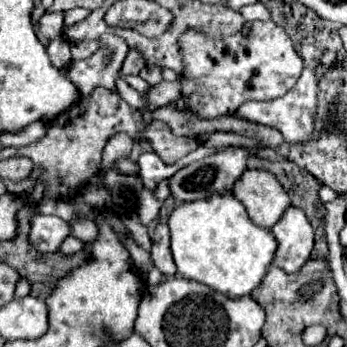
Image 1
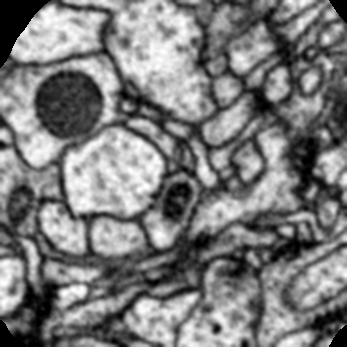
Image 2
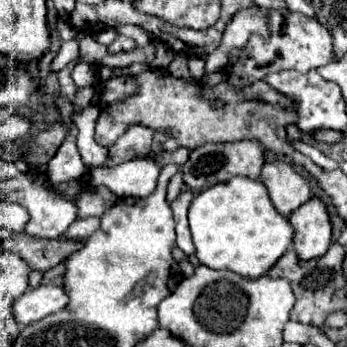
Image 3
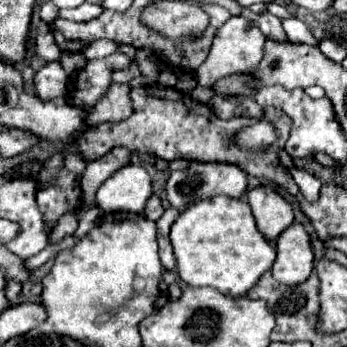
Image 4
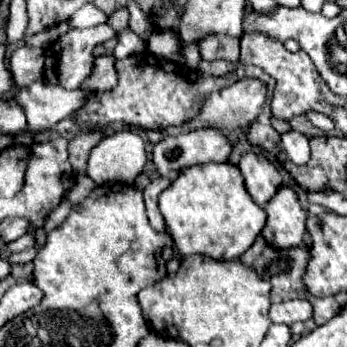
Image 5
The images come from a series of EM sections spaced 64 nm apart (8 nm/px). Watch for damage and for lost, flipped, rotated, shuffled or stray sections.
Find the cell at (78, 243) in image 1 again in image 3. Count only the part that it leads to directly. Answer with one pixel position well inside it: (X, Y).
(82, 228)

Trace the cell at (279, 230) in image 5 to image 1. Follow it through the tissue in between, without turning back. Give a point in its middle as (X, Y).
(296, 238)

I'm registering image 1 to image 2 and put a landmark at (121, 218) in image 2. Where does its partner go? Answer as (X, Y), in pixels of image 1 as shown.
(243, 210)

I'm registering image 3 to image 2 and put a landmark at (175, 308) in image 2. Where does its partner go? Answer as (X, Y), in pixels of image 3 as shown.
(293, 89)

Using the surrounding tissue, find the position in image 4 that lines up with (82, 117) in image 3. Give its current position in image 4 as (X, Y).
(68, 133)

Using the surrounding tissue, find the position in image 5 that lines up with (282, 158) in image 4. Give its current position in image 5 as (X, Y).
(267, 118)

